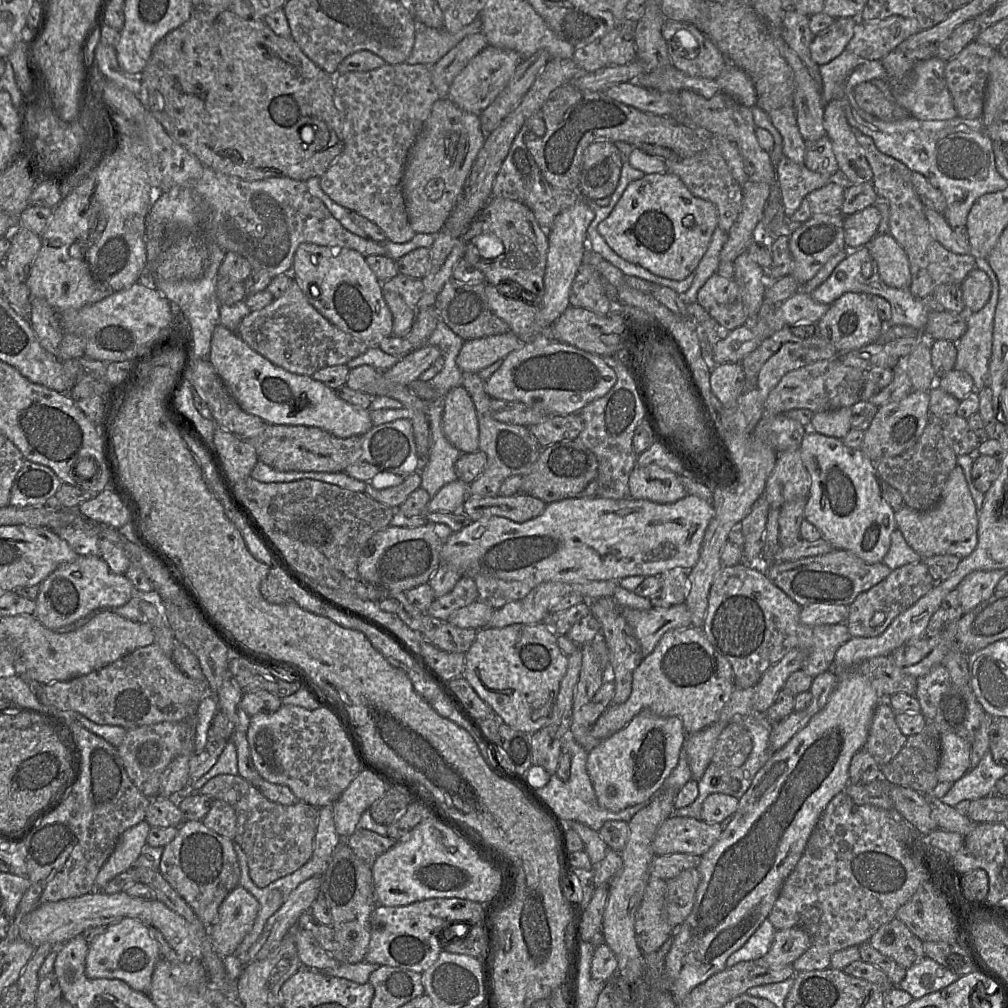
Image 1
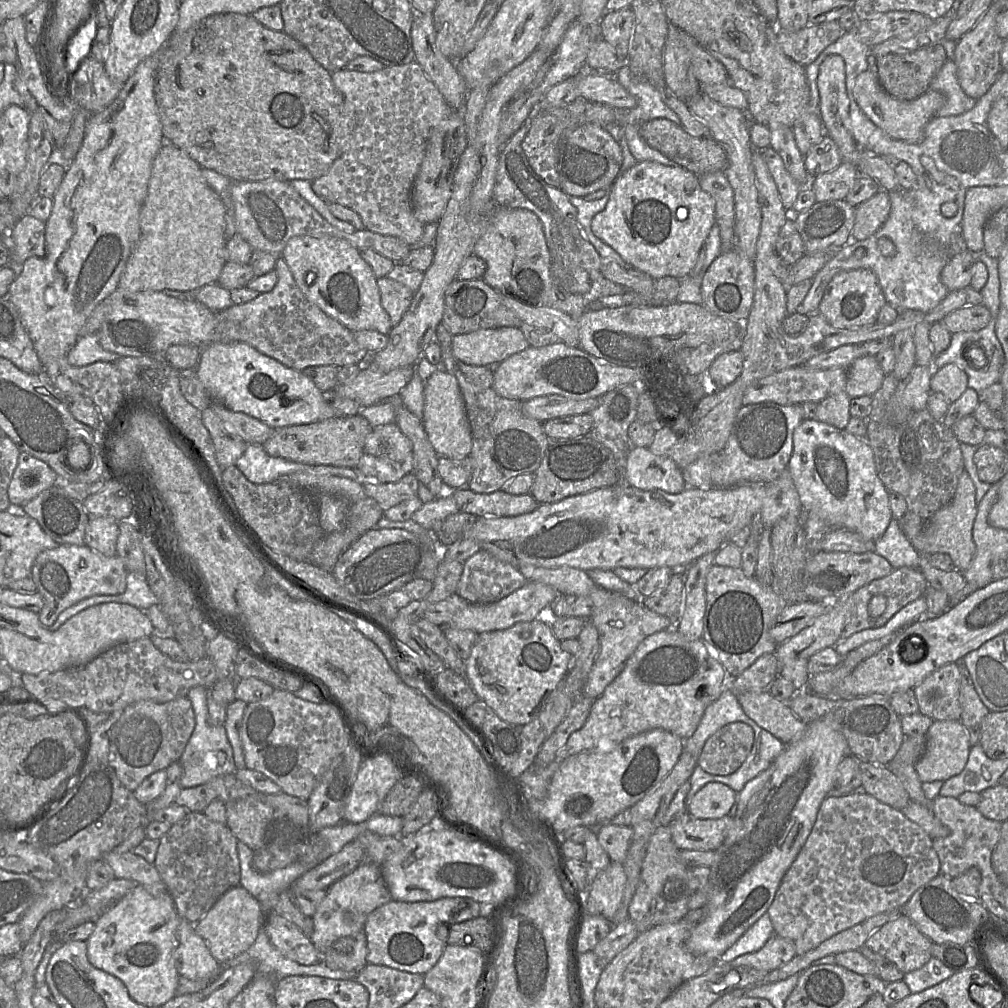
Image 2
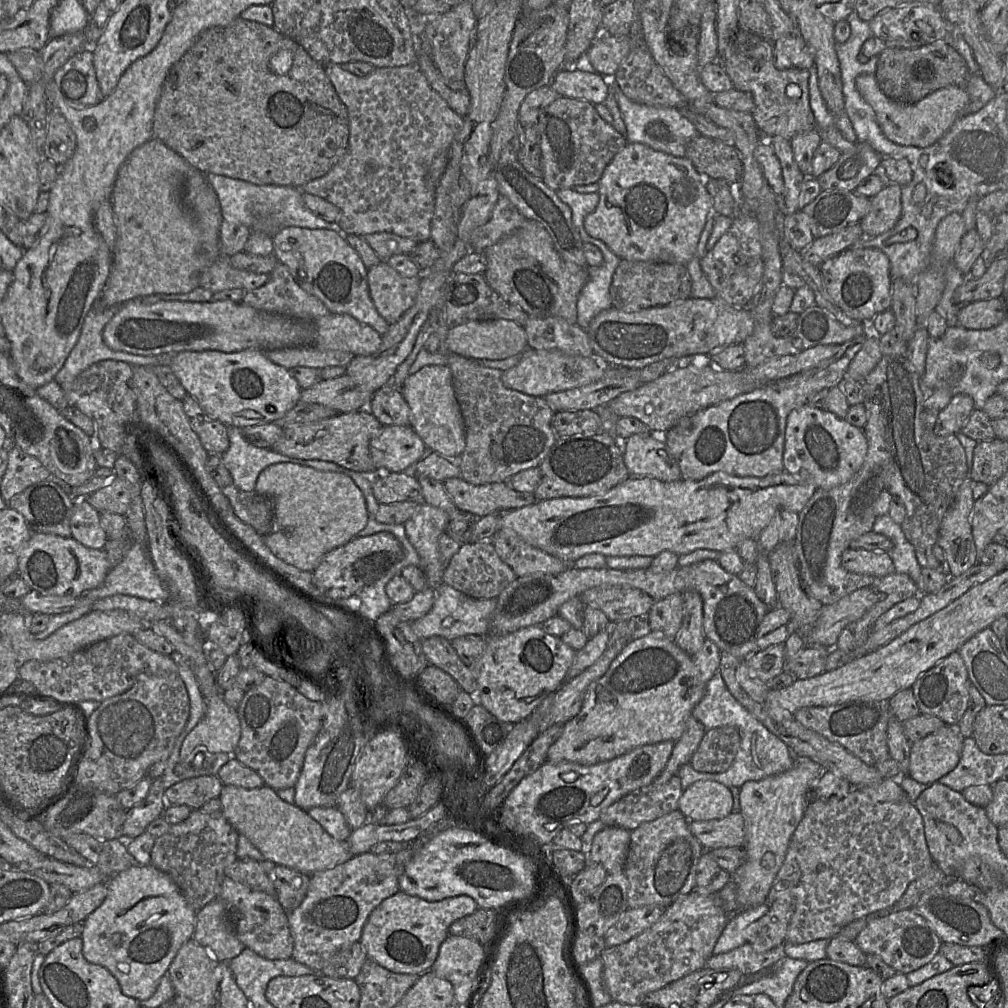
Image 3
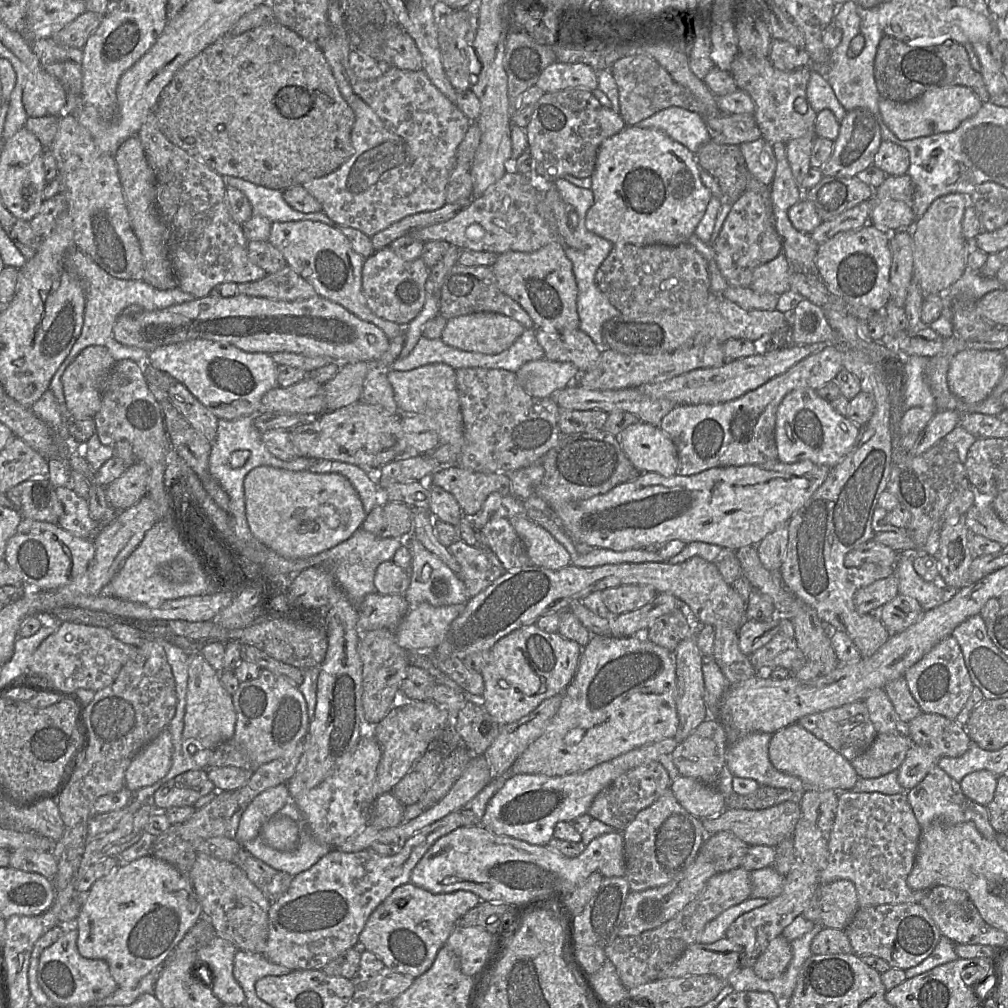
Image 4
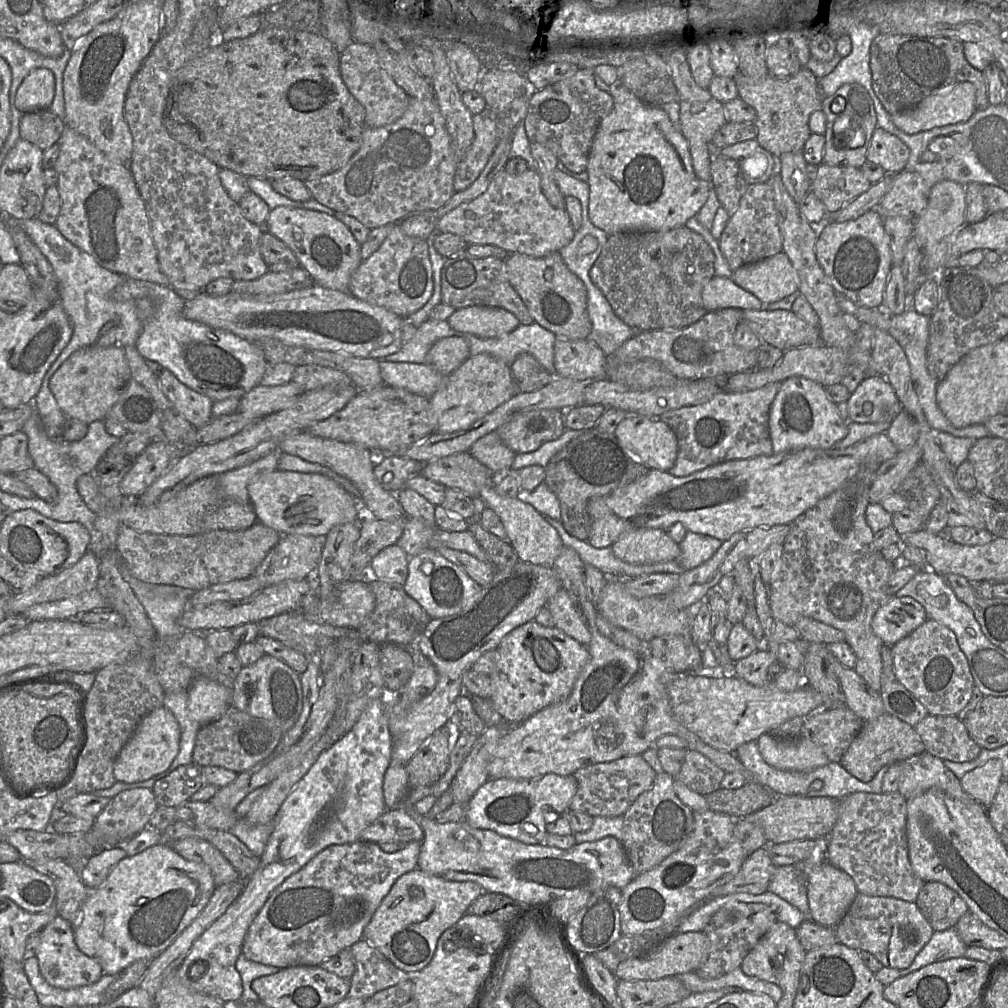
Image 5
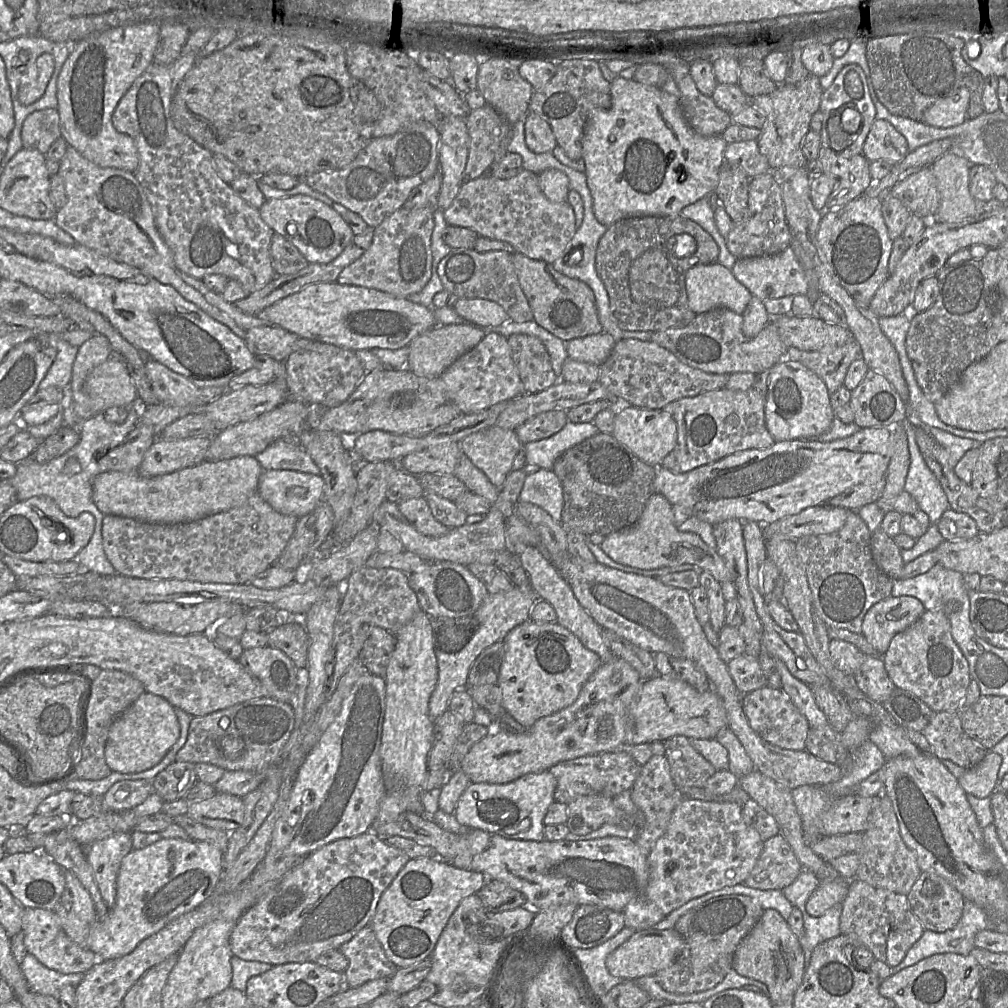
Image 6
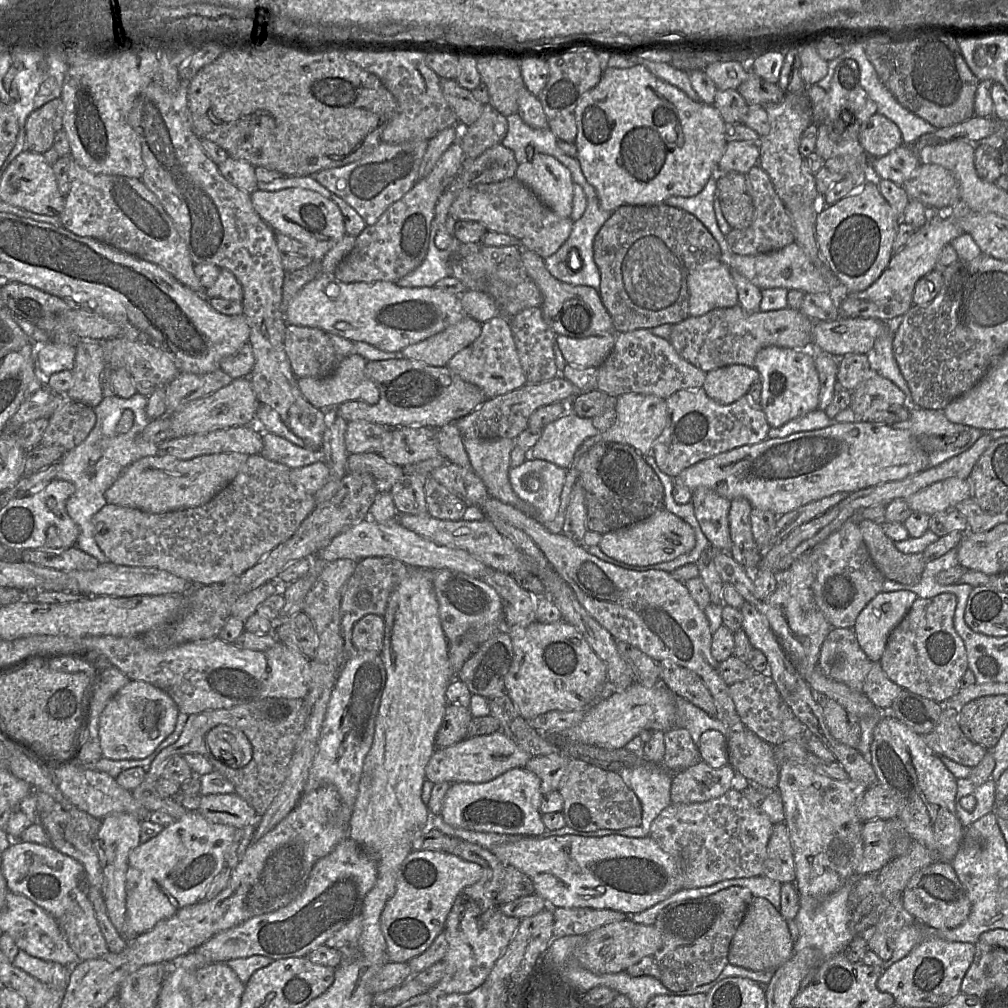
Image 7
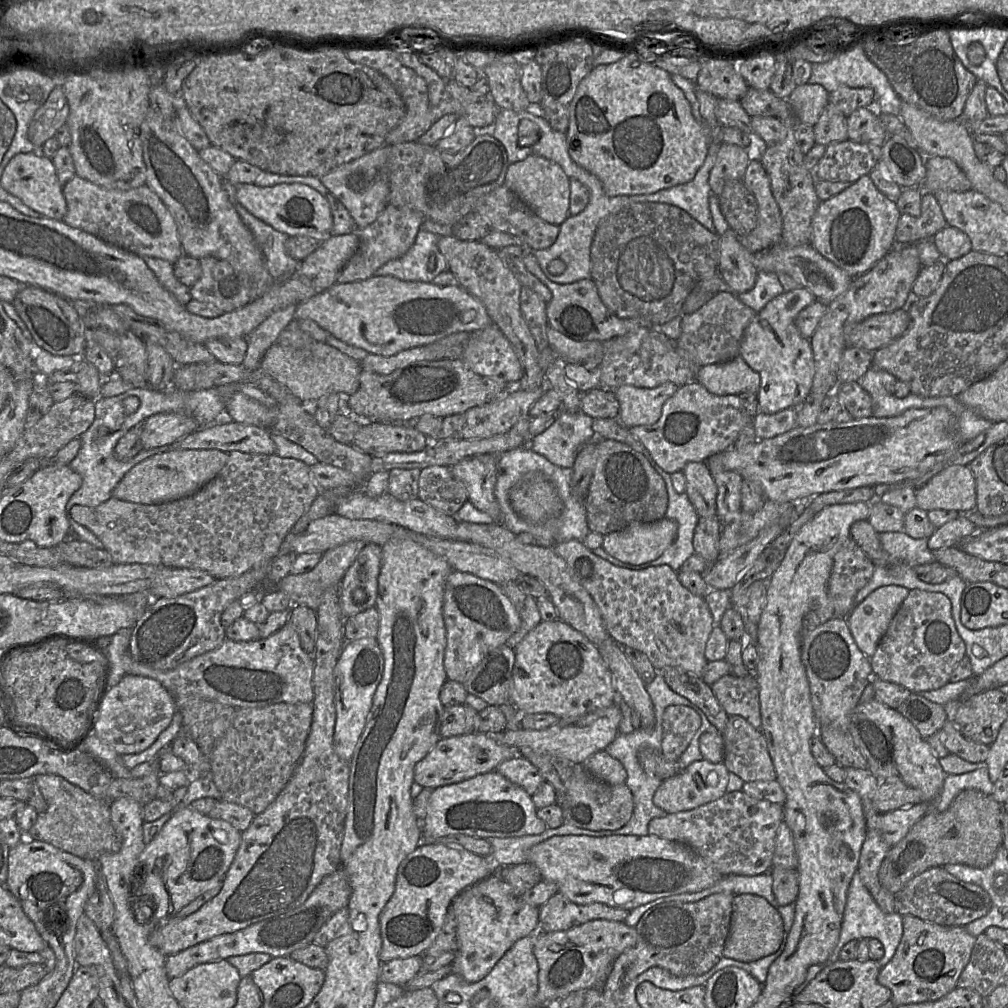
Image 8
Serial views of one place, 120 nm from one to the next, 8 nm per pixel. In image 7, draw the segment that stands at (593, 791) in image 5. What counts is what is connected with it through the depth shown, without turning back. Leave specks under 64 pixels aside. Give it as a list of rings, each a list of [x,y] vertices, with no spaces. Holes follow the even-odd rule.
[[[562,753],[533,757],[525,769],[537,775],[541,781],[541,793],[546,795],[560,788],[570,758]]]

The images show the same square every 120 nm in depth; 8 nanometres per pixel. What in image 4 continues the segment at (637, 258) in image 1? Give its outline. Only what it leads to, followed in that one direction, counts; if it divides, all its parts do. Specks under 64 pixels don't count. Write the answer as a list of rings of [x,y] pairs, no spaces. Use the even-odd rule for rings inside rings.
[[[627,125],[601,144],[590,179],[594,202],[587,211],[586,227],[612,244],[677,246],[688,242],[712,198],[710,190],[701,180],[696,154],[662,131],[636,125]]]

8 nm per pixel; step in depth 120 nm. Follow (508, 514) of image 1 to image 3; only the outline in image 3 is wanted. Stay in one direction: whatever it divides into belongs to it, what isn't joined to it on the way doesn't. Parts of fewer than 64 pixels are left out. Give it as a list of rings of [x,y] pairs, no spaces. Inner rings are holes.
[[[461,477],[448,478],[444,488],[461,512],[478,518],[530,506],[536,502],[534,494],[515,491],[508,482],[473,485]]]

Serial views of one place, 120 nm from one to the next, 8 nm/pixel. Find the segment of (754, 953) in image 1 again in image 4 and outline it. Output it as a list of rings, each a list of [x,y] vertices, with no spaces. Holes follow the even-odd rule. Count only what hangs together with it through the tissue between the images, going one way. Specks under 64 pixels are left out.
[[[750,897],[742,903],[727,909],[705,926],[702,935],[699,937],[699,942],[711,944],[725,938],[727,930],[737,918],[747,912],[768,904],[770,900],[772,899]]]

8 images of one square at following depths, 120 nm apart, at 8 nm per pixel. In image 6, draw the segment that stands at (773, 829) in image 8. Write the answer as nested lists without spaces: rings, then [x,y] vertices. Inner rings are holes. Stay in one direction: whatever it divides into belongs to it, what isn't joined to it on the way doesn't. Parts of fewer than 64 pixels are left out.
[[[684,798],[675,808],[665,834],[648,855],[649,880],[644,891],[624,908],[625,926],[637,930],[653,928],[673,910],[690,900],[728,886],[742,884],[754,869],[764,841],[743,819],[742,806],[733,802]]]

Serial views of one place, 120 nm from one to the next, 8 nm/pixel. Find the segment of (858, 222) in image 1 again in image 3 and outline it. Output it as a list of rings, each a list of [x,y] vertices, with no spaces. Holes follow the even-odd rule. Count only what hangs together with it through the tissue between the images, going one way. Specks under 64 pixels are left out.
[[[886,183],[883,189],[870,199],[867,214],[860,221],[864,238],[879,236],[891,230],[902,212],[902,187]]]

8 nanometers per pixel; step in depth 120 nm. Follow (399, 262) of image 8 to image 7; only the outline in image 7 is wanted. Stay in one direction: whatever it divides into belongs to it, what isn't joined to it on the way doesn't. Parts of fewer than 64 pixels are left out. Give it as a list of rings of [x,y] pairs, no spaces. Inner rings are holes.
[[[448,215],[445,225],[447,228],[447,232],[451,235],[451,243],[445,250],[440,250],[435,245],[435,237],[437,234],[437,223],[434,221],[431,225],[431,231],[430,231],[430,237],[429,237],[429,246],[428,251],[425,259],[419,265],[416,269],[414,269],[412,272],[407,274],[406,276],[399,279],[395,284],[397,284],[400,287],[432,287],[436,284],[436,282],[446,276],[449,276],[449,266],[448,266],[448,260],[449,257],[459,248],[459,246],[462,244],[460,243],[454,236],[454,226],[457,222],[456,219],[454,219],[451,215]]]

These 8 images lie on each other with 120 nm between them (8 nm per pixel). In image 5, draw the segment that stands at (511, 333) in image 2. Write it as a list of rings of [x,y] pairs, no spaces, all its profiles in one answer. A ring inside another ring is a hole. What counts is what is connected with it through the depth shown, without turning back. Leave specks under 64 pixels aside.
[[[481,305],[454,309],[446,321],[455,331],[481,338],[501,336],[520,324],[512,313],[503,308]]]

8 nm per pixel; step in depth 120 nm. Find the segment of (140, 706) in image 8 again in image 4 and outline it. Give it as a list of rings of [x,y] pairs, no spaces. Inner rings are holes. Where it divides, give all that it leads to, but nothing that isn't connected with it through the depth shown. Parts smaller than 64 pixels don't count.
[[[166,728],[133,758],[125,772],[124,787],[135,792],[163,778],[171,767],[172,751],[171,734]]]

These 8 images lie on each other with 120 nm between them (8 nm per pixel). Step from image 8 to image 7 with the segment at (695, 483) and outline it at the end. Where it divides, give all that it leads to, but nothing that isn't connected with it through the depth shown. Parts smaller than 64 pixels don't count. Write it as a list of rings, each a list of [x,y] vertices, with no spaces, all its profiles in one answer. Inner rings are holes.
[[[699,487],[692,491],[691,503],[696,519],[710,545],[717,550],[730,553],[730,501],[711,489]]]

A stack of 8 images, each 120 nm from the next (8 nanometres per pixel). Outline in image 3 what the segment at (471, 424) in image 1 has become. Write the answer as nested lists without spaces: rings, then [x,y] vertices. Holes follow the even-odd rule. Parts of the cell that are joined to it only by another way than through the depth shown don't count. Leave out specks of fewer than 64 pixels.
[[[429,365],[410,374],[400,390],[410,409],[410,427],[429,450],[457,459],[465,447],[465,427],[455,398],[451,370],[447,365]]]

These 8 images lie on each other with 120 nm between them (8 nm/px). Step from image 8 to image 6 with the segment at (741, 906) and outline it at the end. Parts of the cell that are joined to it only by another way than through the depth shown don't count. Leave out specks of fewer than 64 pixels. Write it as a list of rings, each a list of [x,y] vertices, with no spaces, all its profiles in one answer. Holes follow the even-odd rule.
[[[765,909],[761,918],[737,947],[733,969],[740,975],[763,982],[774,1005],[793,1001],[806,972],[800,940],[775,909]]]

